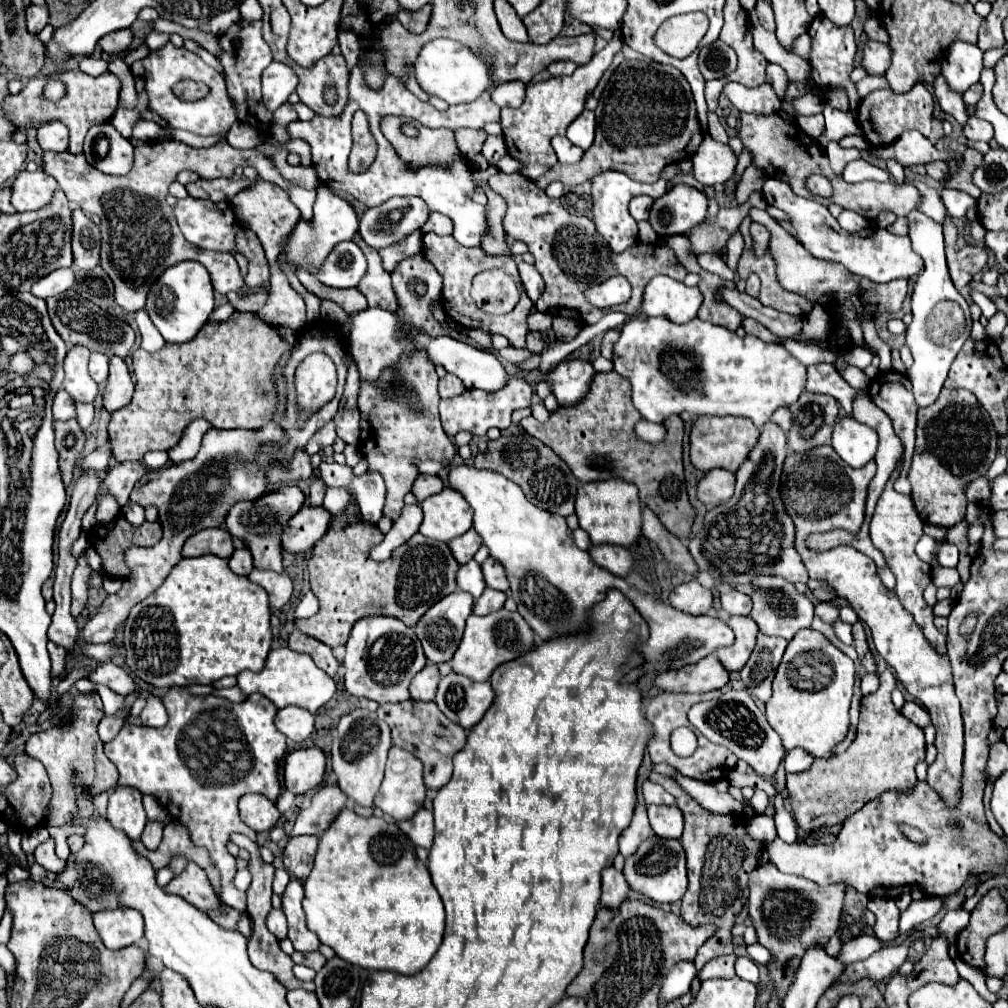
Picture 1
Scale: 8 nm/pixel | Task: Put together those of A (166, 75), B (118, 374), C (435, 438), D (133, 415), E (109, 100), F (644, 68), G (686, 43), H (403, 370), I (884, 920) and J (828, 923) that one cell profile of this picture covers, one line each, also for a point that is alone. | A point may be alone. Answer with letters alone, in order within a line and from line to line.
A
B
C H
D
E
F
G
I
J

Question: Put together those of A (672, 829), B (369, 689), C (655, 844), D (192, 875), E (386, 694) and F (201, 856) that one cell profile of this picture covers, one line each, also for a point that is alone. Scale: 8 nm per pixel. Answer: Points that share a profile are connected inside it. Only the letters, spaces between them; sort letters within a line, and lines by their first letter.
A
B E
C
D
F

